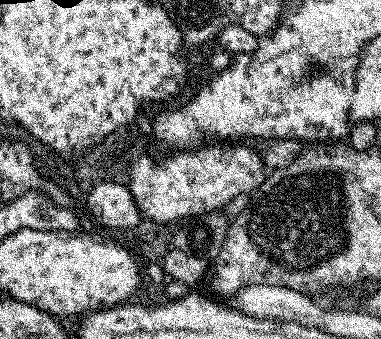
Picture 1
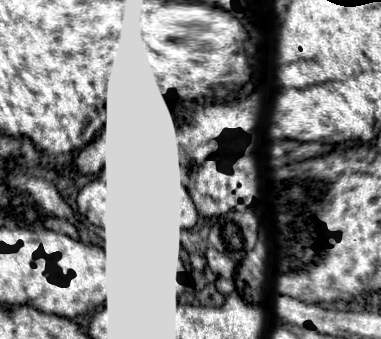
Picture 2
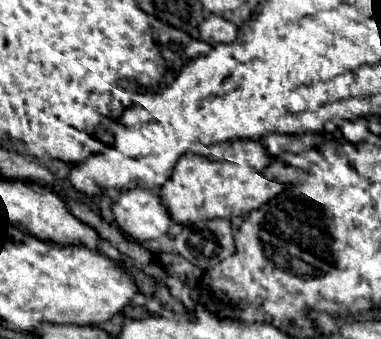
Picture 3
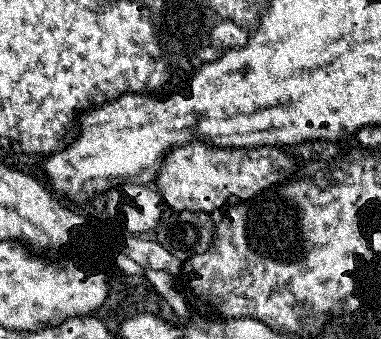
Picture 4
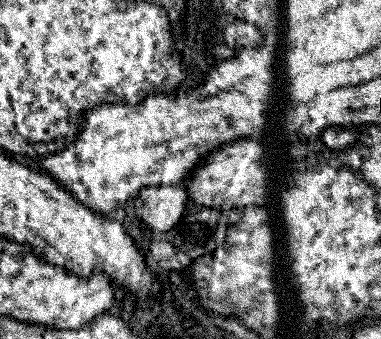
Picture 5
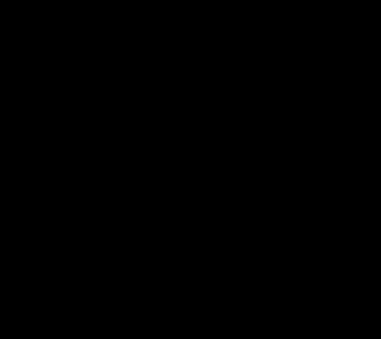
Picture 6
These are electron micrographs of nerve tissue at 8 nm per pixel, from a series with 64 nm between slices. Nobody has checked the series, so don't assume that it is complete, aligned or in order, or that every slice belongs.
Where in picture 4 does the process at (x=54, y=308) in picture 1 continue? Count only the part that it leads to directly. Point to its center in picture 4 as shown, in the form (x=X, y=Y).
(x=0, y=282)

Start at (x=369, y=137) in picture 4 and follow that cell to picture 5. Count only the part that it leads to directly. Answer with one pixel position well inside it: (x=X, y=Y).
(x=336, y=139)

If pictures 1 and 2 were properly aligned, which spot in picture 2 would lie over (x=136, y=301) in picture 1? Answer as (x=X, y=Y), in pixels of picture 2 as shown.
(x=193, y=300)

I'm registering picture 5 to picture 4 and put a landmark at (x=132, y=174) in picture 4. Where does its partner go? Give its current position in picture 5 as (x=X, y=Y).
(x=153, y=174)

